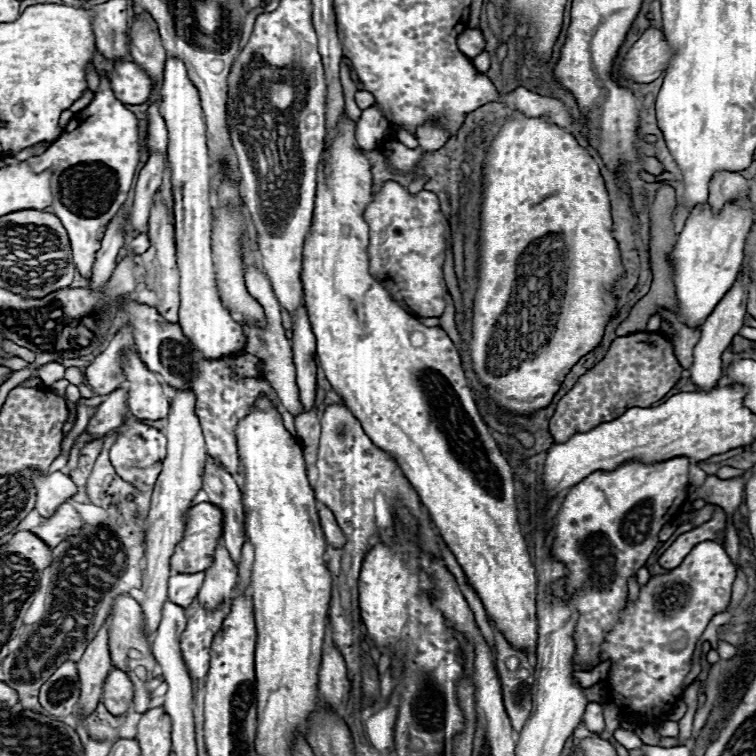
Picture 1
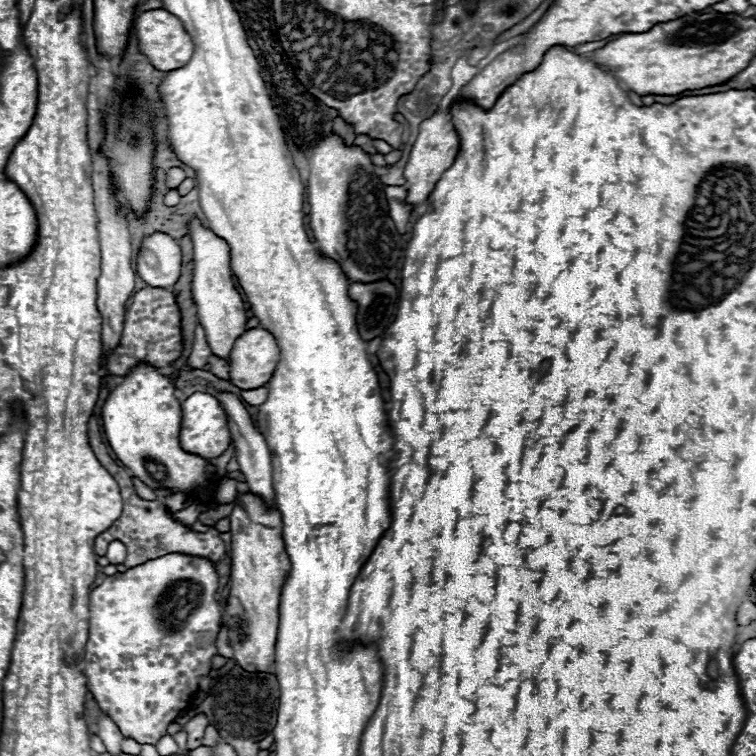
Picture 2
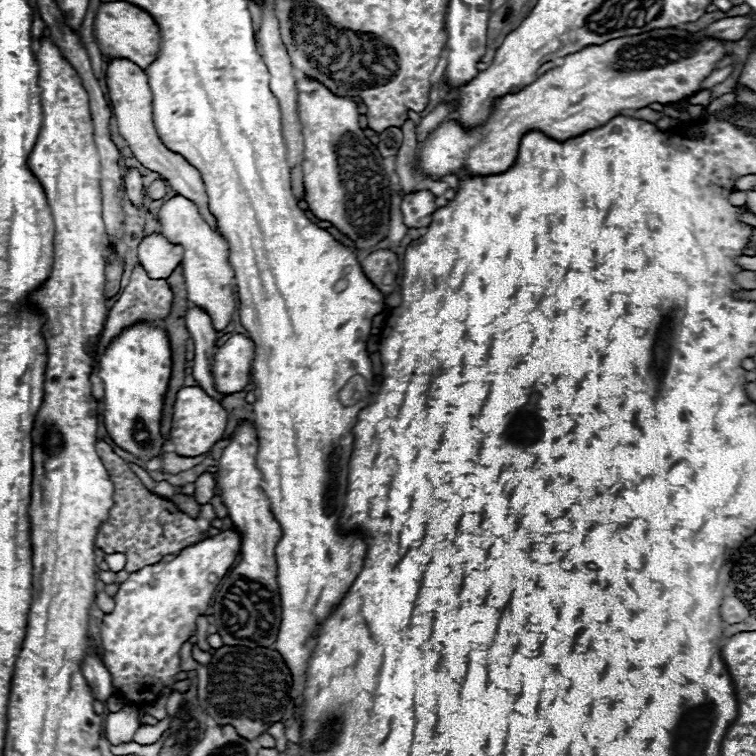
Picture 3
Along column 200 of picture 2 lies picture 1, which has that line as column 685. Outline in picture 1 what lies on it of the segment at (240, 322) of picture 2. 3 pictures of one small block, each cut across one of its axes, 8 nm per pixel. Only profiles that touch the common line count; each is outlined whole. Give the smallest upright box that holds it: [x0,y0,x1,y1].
[672,198,754,328]

